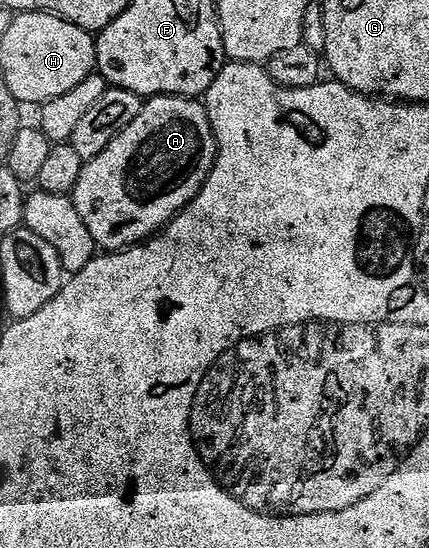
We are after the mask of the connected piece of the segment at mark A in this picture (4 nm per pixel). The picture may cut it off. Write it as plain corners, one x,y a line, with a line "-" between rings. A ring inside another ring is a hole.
164,95
150,97
122,133
115,135
99,155
82,164
79,183
75,183
71,200
75,203
75,211
79,211
79,219
87,223
87,231
91,231
91,239
95,239
98,250
131,249
160,233
191,204
216,161
217,140
213,138
209,113
200,100

